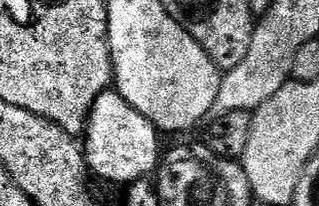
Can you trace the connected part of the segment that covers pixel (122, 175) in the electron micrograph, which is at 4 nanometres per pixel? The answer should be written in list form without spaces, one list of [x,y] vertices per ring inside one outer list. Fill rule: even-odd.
[[[103,91],[87,118],[85,158],[90,174],[100,175],[111,183],[123,183],[122,185],[154,176],[161,162],[159,138],[161,135],[157,128],[145,116],[137,113],[137,109],[130,107],[118,91]]]

